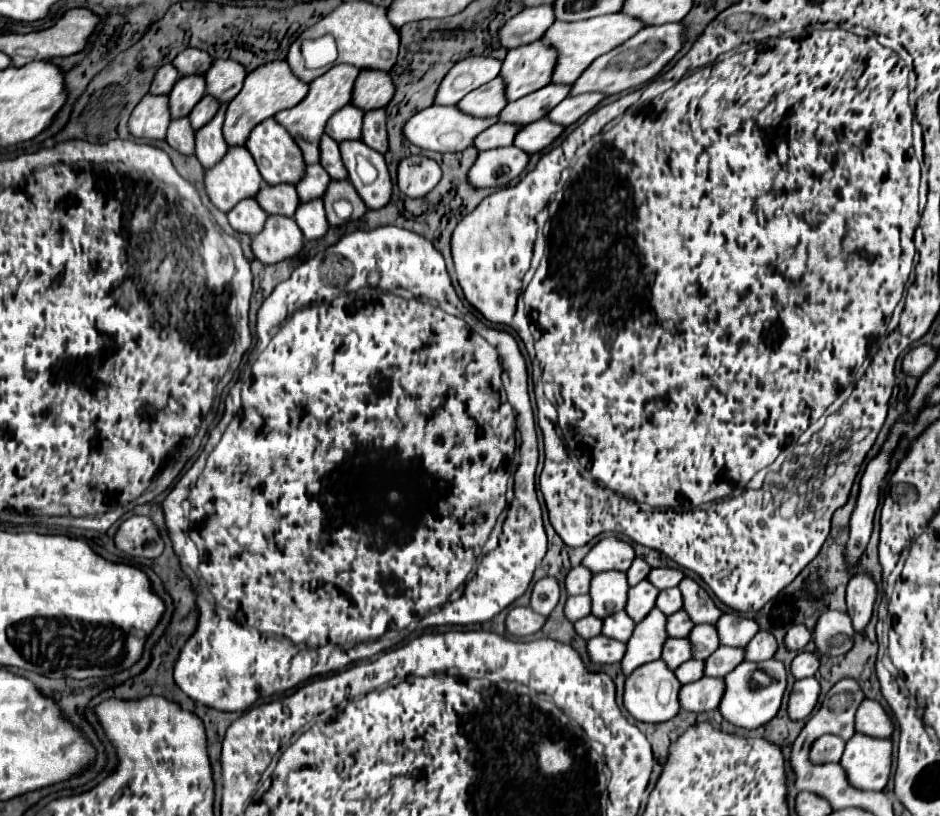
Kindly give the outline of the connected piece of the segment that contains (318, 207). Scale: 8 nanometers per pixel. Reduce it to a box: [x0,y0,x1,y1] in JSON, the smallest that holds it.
[294,198,328,240]

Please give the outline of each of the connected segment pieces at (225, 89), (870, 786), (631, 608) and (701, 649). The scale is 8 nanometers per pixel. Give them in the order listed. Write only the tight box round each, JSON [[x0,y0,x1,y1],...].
[[206,60,246,102],[840,734,892,790],[624,580,658,622],[688,624,720,660]]

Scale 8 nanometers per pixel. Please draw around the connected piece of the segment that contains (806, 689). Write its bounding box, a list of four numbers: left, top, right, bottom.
[788,678,820,720]

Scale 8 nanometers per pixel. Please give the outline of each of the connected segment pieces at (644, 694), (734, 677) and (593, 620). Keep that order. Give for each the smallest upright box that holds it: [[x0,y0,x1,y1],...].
[[622,660,680,724],[718,660,788,730],[574,616,602,640]]

